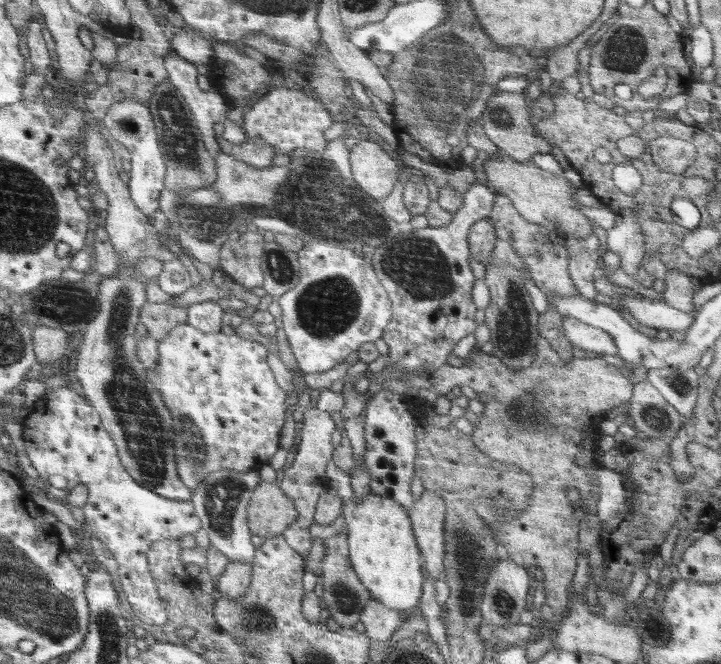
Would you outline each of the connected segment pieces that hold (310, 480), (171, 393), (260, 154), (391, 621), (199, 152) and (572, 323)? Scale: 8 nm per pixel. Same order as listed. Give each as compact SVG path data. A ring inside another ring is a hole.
M315 406L303 410L304 422L300 430L300 443L298 444L298 454L294 458L294 463L284 468L280 473L279 485L286 495L293 499L294 506L298 512L297 521L290 525L281 534L286 542L300 556L307 556L312 548L310 538L310 526L315 524L314 514L316 503L320 494L329 494L331 488L330 479L327 477L326 468L329 460L333 459L335 446L332 444L332 433L339 427L336 415L328 411L318 410Z
M186 322L175 326L164 340L159 341L159 351L160 366L156 370L148 369L148 375L150 382L162 391L173 415L172 445L181 481L193 492L205 480L206 474L224 469L248 472L269 464L278 450L278 436L286 422L286 394L268 368L268 350L262 358L262 344L258 342L236 333L226 335L221 330L207 333Z
M246 137L242 144L221 143L224 153L244 161L256 168L266 168L273 164L275 150L272 145L265 143L262 137Z
M372 597L362 609L359 620L364 624L363 633L370 640L385 642L401 627L402 617L402 612L388 608Z
M169 78L158 85L155 95L148 105L153 110L162 150L169 164L166 188L189 193L196 189L212 186L217 177L216 160L203 145L203 139L195 125L193 114L187 110L185 99L176 92L175 86Z
M563 317L562 330L572 346L594 351L599 355L617 354L614 339L601 328L586 324L574 317Z

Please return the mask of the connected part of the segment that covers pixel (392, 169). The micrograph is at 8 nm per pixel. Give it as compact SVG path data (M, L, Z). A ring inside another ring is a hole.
M367 138L350 151L353 175L358 186L377 200L387 197L398 178L398 164L380 148L380 140Z

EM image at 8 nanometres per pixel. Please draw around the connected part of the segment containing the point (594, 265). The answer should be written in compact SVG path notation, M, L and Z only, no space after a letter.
M567 236L568 273L580 297L595 301L599 297L594 287L594 280L598 276L598 258L601 252L588 252L584 250L583 240L576 236Z

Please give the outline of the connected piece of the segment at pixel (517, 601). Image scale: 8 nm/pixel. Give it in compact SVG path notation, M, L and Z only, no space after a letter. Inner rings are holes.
M506 554L493 564L481 602L485 622L505 629L518 622L520 614L526 611L530 575Z

